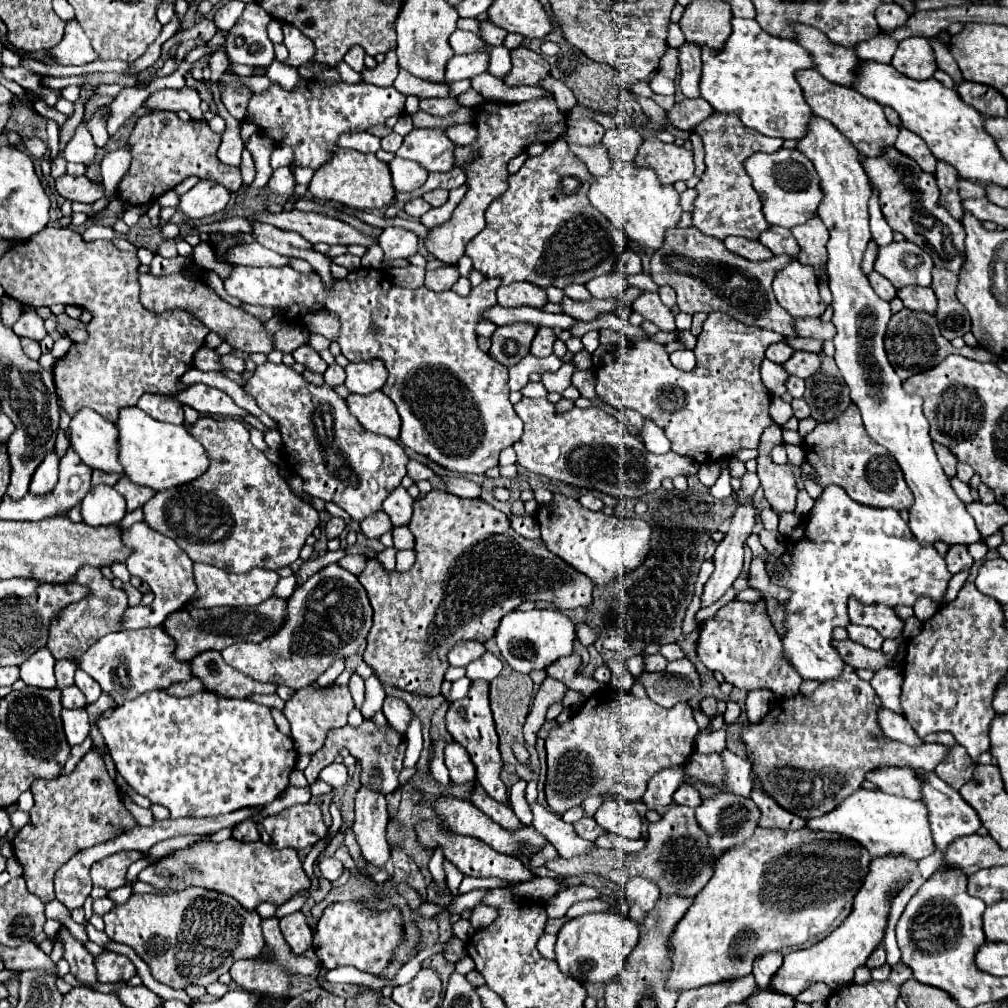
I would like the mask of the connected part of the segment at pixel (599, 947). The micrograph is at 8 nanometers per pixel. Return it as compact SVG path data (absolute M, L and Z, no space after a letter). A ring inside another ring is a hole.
M612 912L602 914L584 914L580 918L568 920L556 942L556 964L560 972L588 984L608 984L612 982L624 968L638 944L638 926Z

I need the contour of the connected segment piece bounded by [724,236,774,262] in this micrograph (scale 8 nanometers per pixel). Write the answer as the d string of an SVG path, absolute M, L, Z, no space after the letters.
M730 236L724 240L724 246L730 252L734 252L746 260L752 260L752 262L762 262L762 260L768 260L774 256L766 246L762 246L760 242L754 242L754 240L742 240L742 238Z

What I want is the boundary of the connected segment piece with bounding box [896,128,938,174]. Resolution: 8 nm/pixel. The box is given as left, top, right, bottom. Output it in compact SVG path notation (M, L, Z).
M900 128L898 140L896 140L896 150L906 154L908 158L916 160L916 164L922 168L922 172L930 172L930 174L936 172L936 162L938 160L930 152L928 144L924 140L920 140L920 136L916 136L914 132L910 132L906 128Z

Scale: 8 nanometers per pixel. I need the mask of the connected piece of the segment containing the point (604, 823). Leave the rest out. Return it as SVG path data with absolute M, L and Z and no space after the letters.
M604 800L604 804L594 814L594 820L612 834L622 838L640 838L642 818L634 810L632 804L624 800Z

